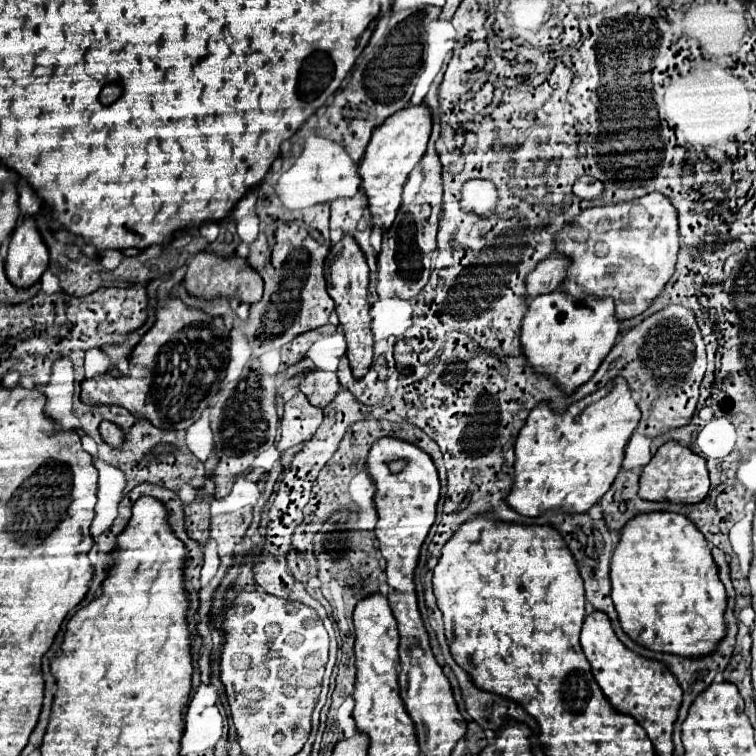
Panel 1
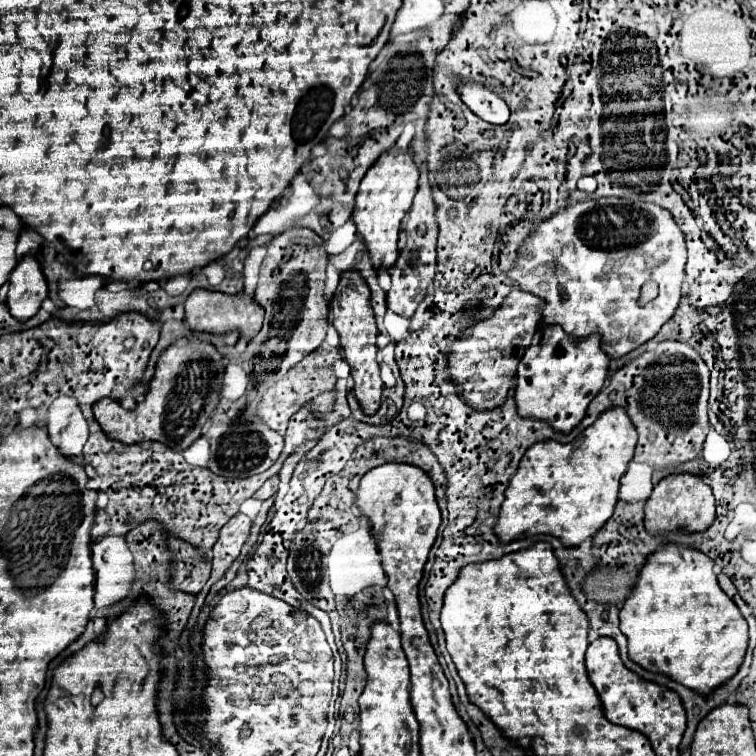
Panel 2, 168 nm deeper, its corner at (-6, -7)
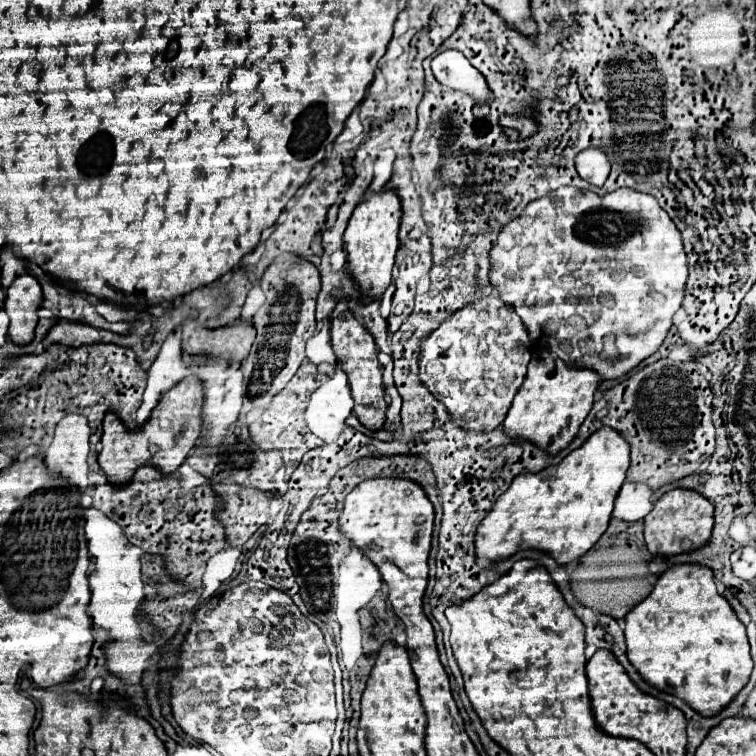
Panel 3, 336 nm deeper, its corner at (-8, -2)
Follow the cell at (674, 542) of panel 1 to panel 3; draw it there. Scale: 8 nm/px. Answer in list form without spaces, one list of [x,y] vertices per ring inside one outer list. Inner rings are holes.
[[[678,563],[678,565],[672,565],[668,567],[664,573],[658,575],[658,581],[652,589],[652,593],[640,601],[634,609],[628,611],[628,615],[624,617],[626,621],[626,627],[624,627],[624,635],[626,635],[626,645],[628,645],[628,661],[640,671],[640,675],[654,687],[658,689],[666,689],[670,691],[672,695],[684,699],[692,709],[696,709],[698,713],[702,715],[714,715],[718,713],[722,707],[726,707],[726,703],[730,703],[736,693],[746,685],[750,673],[752,673],[752,657],[750,657],[750,645],[748,645],[748,637],[746,637],[746,625],[738,619],[736,611],[730,607],[730,603],[718,593],[716,589],[716,583],[714,583],[714,575],[712,575],[712,569],[710,567],[702,567],[700,563]]]

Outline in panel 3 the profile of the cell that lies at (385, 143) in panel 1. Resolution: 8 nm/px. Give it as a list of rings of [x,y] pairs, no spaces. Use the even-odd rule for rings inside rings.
[[[394,189],[370,191],[354,209],[348,229],[344,233],[344,245],[348,249],[348,267],[352,277],[362,289],[364,301],[378,299],[392,281],[394,255],[398,249],[398,227],[402,215],[402,203]]]

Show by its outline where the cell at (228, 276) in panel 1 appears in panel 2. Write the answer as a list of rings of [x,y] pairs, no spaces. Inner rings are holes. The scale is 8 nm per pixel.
[[[194,290],[186,298],[186,324],[190,332],[208,332],[208,334],[228,334],[228,332],[238,332],[246,340],[252,340],[260,328],[262,328],[262,314],[264,310],[254,302],[254,298],[242,294],[228,296],[222,292],[210,292],[210,290]]]

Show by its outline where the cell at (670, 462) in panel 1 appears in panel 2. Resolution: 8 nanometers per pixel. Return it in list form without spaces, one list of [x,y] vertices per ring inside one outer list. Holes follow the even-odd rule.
[[[674,474],[660,480],[660,484],[654,486],[652,496],[648,498],[644,510],[646,510],[644,528],[650,534],[676,532],[678,528],[684,528],[688,532],[704,532],[716,518],[716,502],[712,488],[704,484],[702,476],[694,474]]]

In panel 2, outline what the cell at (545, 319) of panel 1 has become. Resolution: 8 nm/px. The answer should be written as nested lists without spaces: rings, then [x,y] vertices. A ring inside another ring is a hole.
[[[540,326],[532,346],[520,360],[514,392],[518,414],[522,418],[544,420],[556,428],[556,432],[568,434],[586,416],[588,404],[602,388],[608,374],[608,362],[610,358],[602,352],[598,336],[590,336],[576,344],[562,328]]]

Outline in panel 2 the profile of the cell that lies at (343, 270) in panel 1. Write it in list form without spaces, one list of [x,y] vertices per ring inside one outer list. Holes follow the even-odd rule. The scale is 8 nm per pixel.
[[[348,272],[342,276],[338,290],[332,298],[332,324],[338,330],[340,336],[340,348],[342,356],[348,362],[354,378],[354,396],[360,402],[360,408],[364,414],[376,414],[382,402],[382,380],[380,380],[380,368],[376,364],[376,322],[372,318],[372,308],[368,308],[368,286],[356,272]]]

